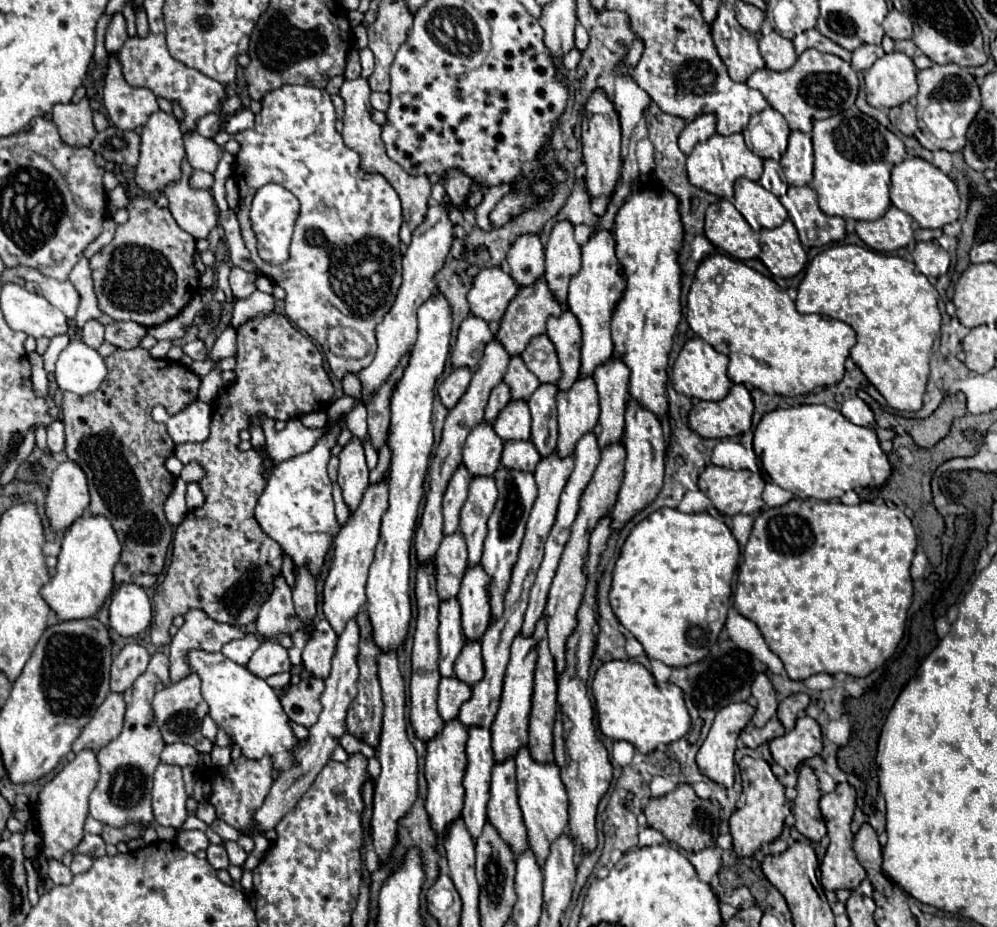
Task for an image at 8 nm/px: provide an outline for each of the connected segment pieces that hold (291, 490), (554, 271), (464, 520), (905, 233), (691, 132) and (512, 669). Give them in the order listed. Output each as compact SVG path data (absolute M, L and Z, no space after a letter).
M341 396L329 406L327 410L327 416L331 420L329 430L319 438L319 442L309 452L293 456L291 460L283 460L283 464L275 464L267 488L261 494L255 508L255 518L261 524L263 532L281 544L283 552L293 558L295 566L307 566L313 576L319 574L325 554L335 534L339 532L339 524L333 512L327 462L331 458L331 448L337 444L337 436L341 432L337 420L343 420L355 408L355 404L357 400L353 396Z
M561 220L553 226L545 256L545 280L563 310L567 310L567 286L571 276L581 268L581 246L575 242L573 224L569 220Z
M473 476L465 506L461 508L461 532L469 550L469 564L479 564L487 536L487 520L497 500L495 480L491 476Z
M889 206L885 216L873 222L857 222L855 232L869 248L877 252L893 252L913 240L913 220L903 210Z
M701 114L693 122L689 122L681 136L679 136L679 148L689 154L697 142L705 142L709 136L715 134L715 124L717 116L715 114Z
M517 634L513 644L511 644L511 660L507 666L505 674L505 684L503 684L503 694L499 702L497 716L491 726L493 734L493 754L497 762L507 760L509 756L517 754L521 746L527 744L527 730L529 730L529 712L531 712L531 688L533 688L533 672L535 672L535 638L533 636L523 636Z

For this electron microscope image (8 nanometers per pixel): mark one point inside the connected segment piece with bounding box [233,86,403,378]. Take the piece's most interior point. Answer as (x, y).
(345, 266)

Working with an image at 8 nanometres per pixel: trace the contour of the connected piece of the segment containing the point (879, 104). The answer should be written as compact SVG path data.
M891 52L879 58L865 72L867 102L875 108L893 108L917 94L917 68L903 52Z

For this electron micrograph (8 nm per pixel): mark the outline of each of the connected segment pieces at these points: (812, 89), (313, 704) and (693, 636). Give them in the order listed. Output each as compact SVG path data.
M815 48L805 50L789 70L775 72L763 68L759 72L753 72L747 84L759 90L765 100L785 116L791 130L799 132L811 132L815 120L829 118L851 108L859 94L859 78L851 64L835 54L825 54Z
M307 672L301 674L299 684L289 684L285 696L281 698L281 704L287 712L287 716L305 728L311 728L321 712L319 696L325 688L325 682L321 678L315 678Z
M661 508L661 510L653 512L649 518L641 520L631 530L631 534L627 536L627 540L625 540L625 544L621 548L621 554L619 554L617 562L615 562L615 568L613 568L613 582L611 582L611 590L609 590L611 608L613 608L615 616L619 618L619 622L643 644L645 654L649 658L661 660L667 666L687 666L687 664L699 662L701 658L705 658L709 654L711 646L717 642L717 636L719 636L719 632L721 632L721 628L725 624L727 608L729 608L729 598L731 598L731 580L733 580L733 574L735 574L735 568L737 568L737 560L739 560L739 544L733 538L731 530L725 526L725 522L715 520L707 512L683 514L683 512L677 512L675 508Z

